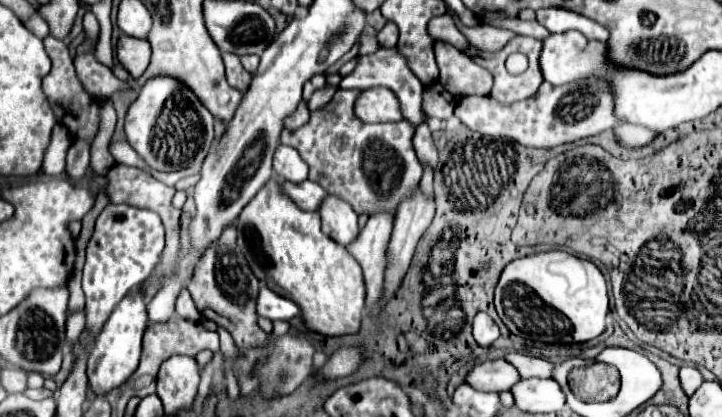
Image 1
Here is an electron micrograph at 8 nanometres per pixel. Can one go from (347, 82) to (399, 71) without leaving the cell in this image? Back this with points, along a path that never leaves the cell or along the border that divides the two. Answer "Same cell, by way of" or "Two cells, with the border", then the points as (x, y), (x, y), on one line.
Same cell, by way of (378, 79)

